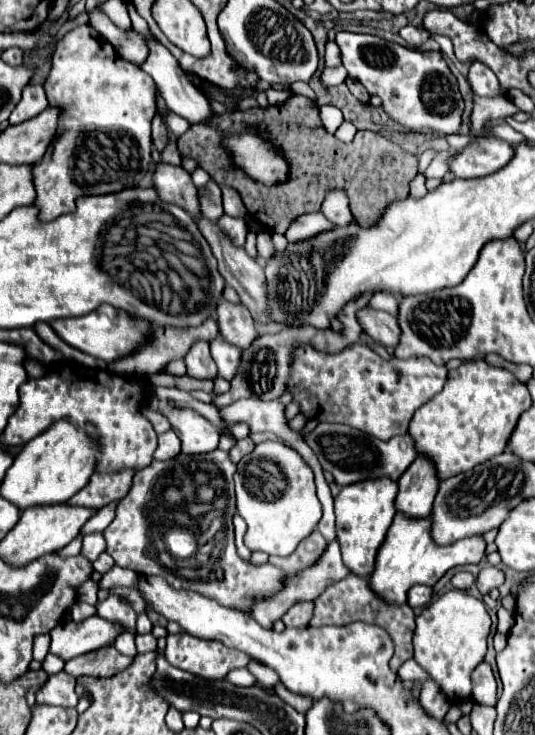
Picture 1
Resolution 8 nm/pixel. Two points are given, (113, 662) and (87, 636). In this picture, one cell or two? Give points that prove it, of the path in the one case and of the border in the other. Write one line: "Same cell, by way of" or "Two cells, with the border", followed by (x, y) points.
Two cells, with the border (66, 662), (70, 661), (71, 659), (74, 659), (75, 657), (85, 656), (86, 654), (97, 652), (101, 649), (109, 648), (111, 645), (114, 645)

